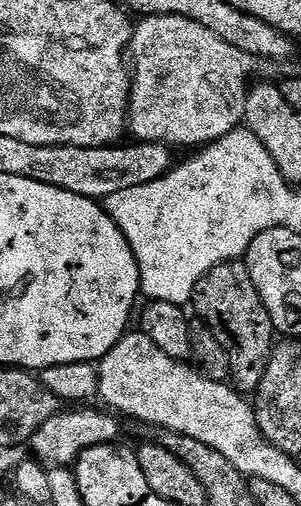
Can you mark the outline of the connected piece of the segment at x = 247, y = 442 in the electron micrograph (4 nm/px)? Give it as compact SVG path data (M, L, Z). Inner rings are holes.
M141 331L127 332L126 336L120 339L120 343L116 343L116 347L112 347L112 351L108 351L108 355L104 355L102 360L97 362L98 367L98 397L103 401L103 406L109 407L115 414L123 413L126 417L135 417L138 421L143 421L146 425L163 425L166 429L171 429L174 433L182 433L183 438L191 437L192 439L200 439L200 443L208 443L208 447L212 447L212 451L220 451L220 455L224 455L224 459L228 459L228 463L232 463L232 467L236 467L242 472L247 479L268 479L275 480L274 461L281 462L283 456L281 451L276 447L272 447L272 443L268 443L268 439L264 439L264 435L260 431L260 427L256 423L256 415L254 414L254 406L249 400L246 401L234 389L229 389L229 384L221 381L213 381L202 376L197 369L189 364L172 359L168 355L164 355L164 351L160 351L160 347L156 347L156 343L152 343L152 339L148 339L148 335Z

